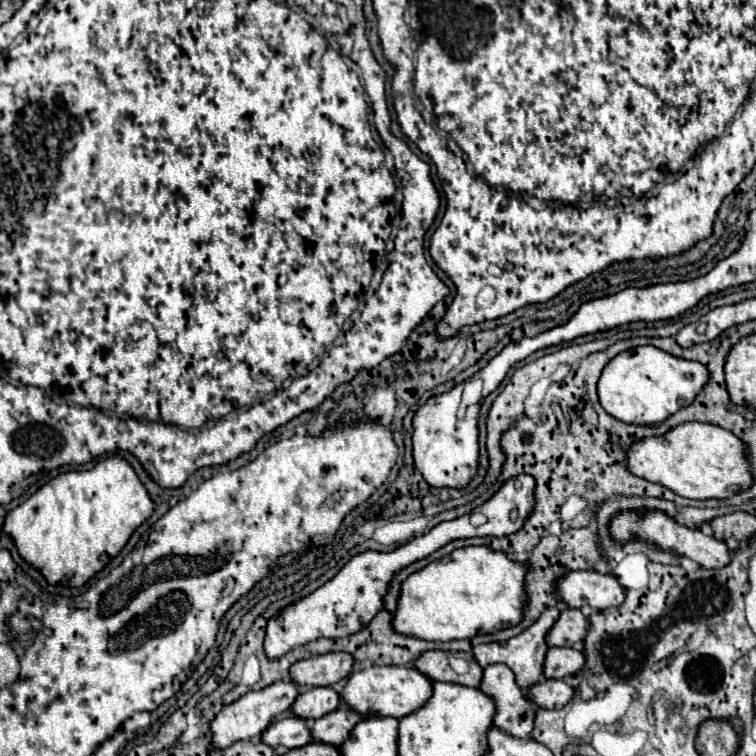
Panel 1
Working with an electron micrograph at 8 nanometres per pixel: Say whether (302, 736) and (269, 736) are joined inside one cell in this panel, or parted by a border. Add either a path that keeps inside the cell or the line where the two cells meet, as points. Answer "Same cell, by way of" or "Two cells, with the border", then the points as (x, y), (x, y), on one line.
Same cell, by way of (302, 729)

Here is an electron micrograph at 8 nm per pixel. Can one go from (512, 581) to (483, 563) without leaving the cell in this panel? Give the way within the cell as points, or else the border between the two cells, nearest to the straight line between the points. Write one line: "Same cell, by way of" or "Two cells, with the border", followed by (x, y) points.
Same cell, by way of (500, 570)

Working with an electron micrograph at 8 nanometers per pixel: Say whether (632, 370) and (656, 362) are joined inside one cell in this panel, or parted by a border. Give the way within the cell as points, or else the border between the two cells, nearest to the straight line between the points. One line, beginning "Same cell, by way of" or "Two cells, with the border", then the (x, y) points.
Same cell, by way of (644, 367)

